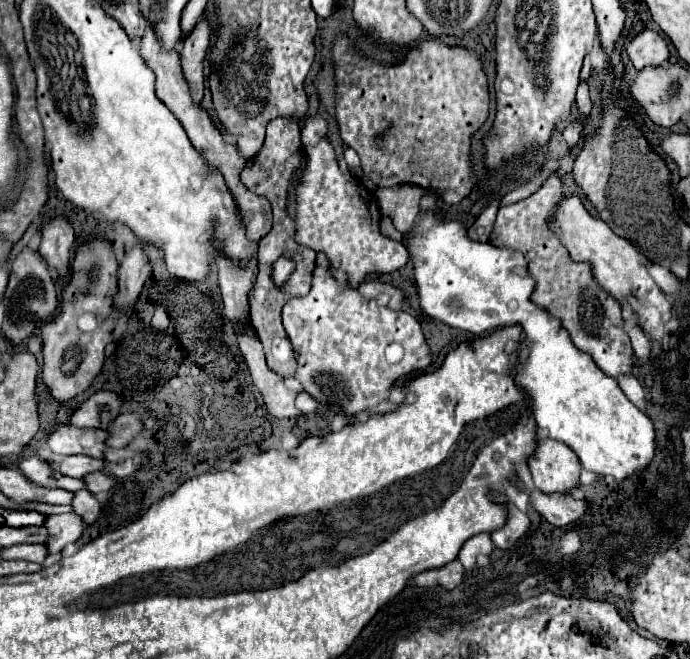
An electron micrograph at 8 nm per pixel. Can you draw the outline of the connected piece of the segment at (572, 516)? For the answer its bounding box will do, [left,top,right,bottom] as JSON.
[528,490,590,528]

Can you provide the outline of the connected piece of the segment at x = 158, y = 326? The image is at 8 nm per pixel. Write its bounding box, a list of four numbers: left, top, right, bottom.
[150,304,170,330]

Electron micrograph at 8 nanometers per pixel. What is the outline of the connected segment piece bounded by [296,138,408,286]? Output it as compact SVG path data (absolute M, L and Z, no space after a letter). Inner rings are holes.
M324 138L318 146L306 148L306 170L296 188L296 240L312 250L324 250L332 268L350 274L350 284L356 286L366 274L388 274L398 270L408 260L408 250L380 234L378 222L382 214L372 192L350 174L342 174L332 146Z

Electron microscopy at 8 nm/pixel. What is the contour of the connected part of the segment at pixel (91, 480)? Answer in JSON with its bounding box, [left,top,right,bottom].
[84,472,116,494]

